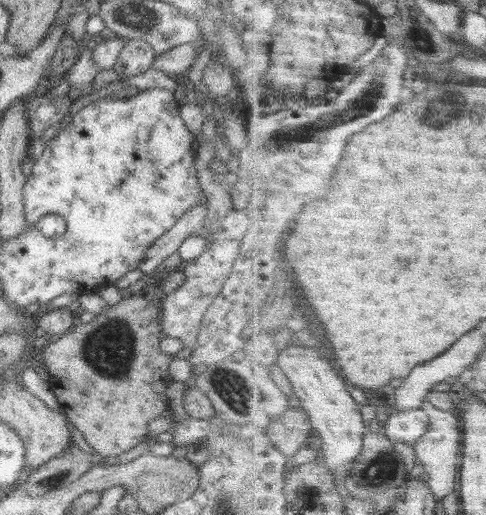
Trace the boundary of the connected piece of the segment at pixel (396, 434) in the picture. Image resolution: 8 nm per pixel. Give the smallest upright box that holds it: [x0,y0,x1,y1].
[383,407,431,444]

